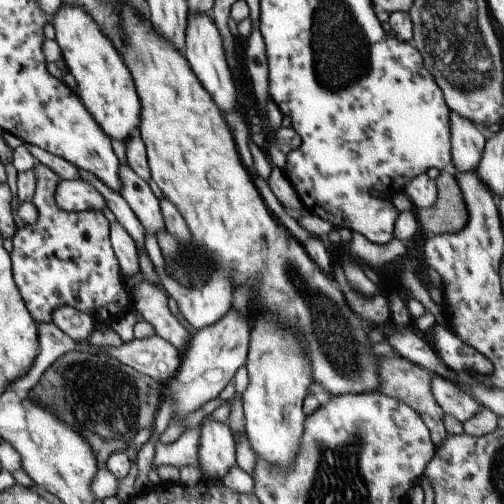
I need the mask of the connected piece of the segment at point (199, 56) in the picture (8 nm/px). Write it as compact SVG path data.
M210 12L190 13L187 15L183 55L187 58L194 74L200 80L202 86L208 91L208 94L213 98L216 106L223 112L224 116L227 112L235 109L236 86L234 85L234 74L231 72L231 68L227 63L222 35Z

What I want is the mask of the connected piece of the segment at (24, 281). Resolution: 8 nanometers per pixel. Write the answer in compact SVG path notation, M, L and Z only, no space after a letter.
M36 162L32 168L36 175L35 191L32 202L38 209L35 223L17 227L11 238L13 250L9 254L13 277L26 308L38 322L51 321L51 312L62 305L73 306L76 310L91 316L100 325L112 326L120 320L120 314L132 305L130 290L124 282L119 260L116 258L110 240L110 215L102 210L66 212L55 201L55 192L60 177L47 166Z

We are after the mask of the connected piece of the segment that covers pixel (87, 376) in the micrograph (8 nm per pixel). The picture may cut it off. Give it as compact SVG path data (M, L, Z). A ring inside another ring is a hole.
M70 351L42 373L30 398L38 398L50 410L54 410L56 400L58 416L86 438L99 468L106 468L108 457L113 452L126 451L139 430L152 430L157 410L162 407L164 388L159 381L140 374L108 353Z

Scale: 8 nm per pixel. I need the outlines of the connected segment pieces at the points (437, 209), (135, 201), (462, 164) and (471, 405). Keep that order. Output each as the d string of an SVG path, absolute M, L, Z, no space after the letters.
M451 170L440 171L435 178L439 196L428 208L415 209L420 229L426 235L455 233L466 226L469 212Z
M128 163L119 166L121 187L119 193L126 200L132 212L140 219L146 231L154 233L165 227L160 201L154 195L146 179L140 178Z
M449 108L451 157L454 168L471 171L478 168L487 134L471 120Z
M432 375L431 389L436 402L445 414L451 414L463 424L467 420L473 419L481 409L481 405L452 380Z

